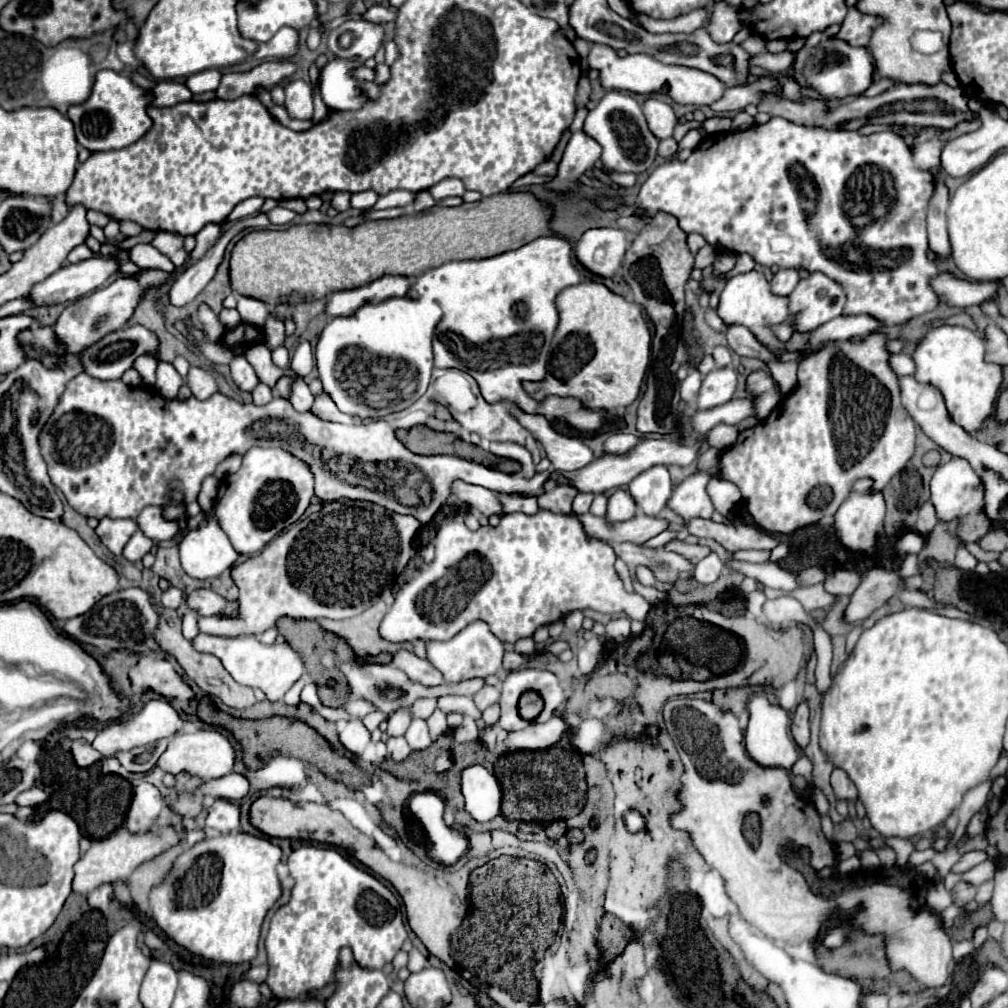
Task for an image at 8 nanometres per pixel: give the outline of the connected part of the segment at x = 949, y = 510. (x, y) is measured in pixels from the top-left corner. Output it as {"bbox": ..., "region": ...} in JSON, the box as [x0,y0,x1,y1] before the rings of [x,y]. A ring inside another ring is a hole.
{"bbox":[931,457,983,521],"region":[[[961,457],[939,465],[931,479],[931,503],[941,521],[959,519],[983,507],[983,495],[981,477]]]}

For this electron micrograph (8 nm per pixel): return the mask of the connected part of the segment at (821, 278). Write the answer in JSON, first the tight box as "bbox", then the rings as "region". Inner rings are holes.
{"bbox":[773,273,845,343],"region":[[[809,273],[797,283],[793,293],[789,295],[789,317],[781,325],[773,327],[773,335],[777,337],[777,341],[785,343],[789,341],[789,337],[793,337],[793,333],[811,333],[823,323],[839,317],[843,305],[845,305],[845,293],[833,279],[829,279],[823,273]]]}

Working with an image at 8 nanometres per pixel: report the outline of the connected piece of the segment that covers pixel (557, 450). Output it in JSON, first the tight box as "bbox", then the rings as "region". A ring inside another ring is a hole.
{"bbox":[509,403,595,473],"region":[[[513,403],[509,407],[511,407],[511,415],[525,429],[529,429],[533,437],[543,445],[547,459],[553,463],[557,471],[563,471],[563,473],[577,471],[595,459],[593,451],[587,445],[583,445],[577,437],[567,437],[557,433],[543,415],[525,413],[521,407]]]}

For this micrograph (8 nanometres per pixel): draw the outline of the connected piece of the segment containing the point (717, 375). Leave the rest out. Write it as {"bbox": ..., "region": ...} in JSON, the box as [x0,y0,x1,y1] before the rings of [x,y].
{"bbox":[697,367,737,409],"region":[[[733,367],[713,369],[703,377],[697,397],[697,409],[711,409],[723,405],[733,397],[735,387],[737,387],[737,371]]]}

